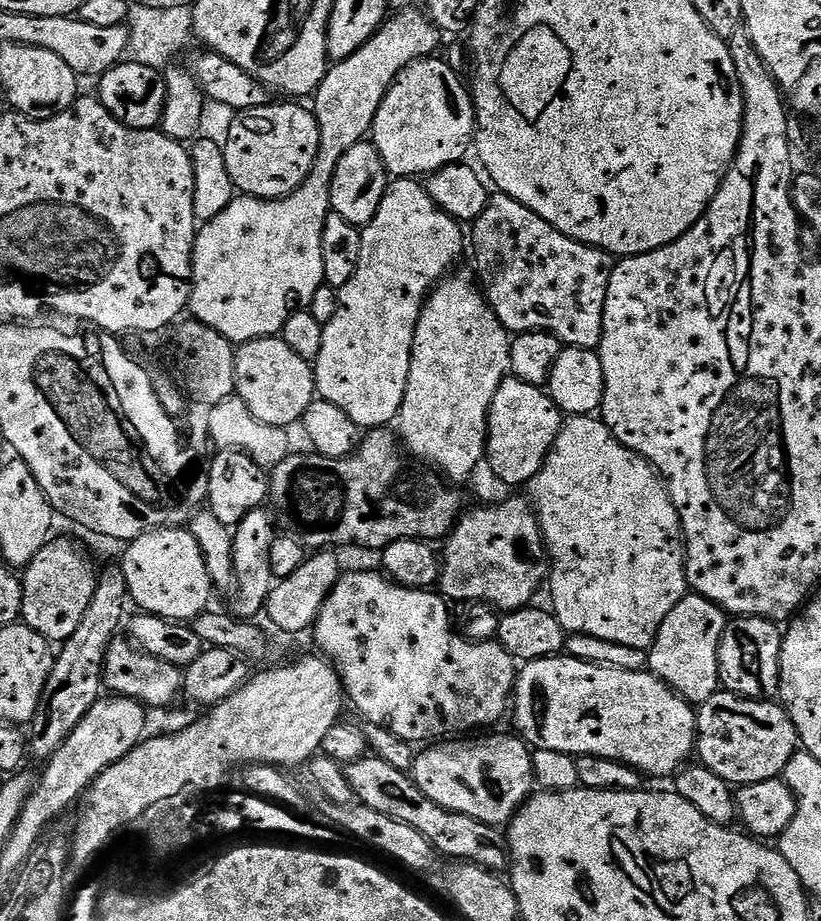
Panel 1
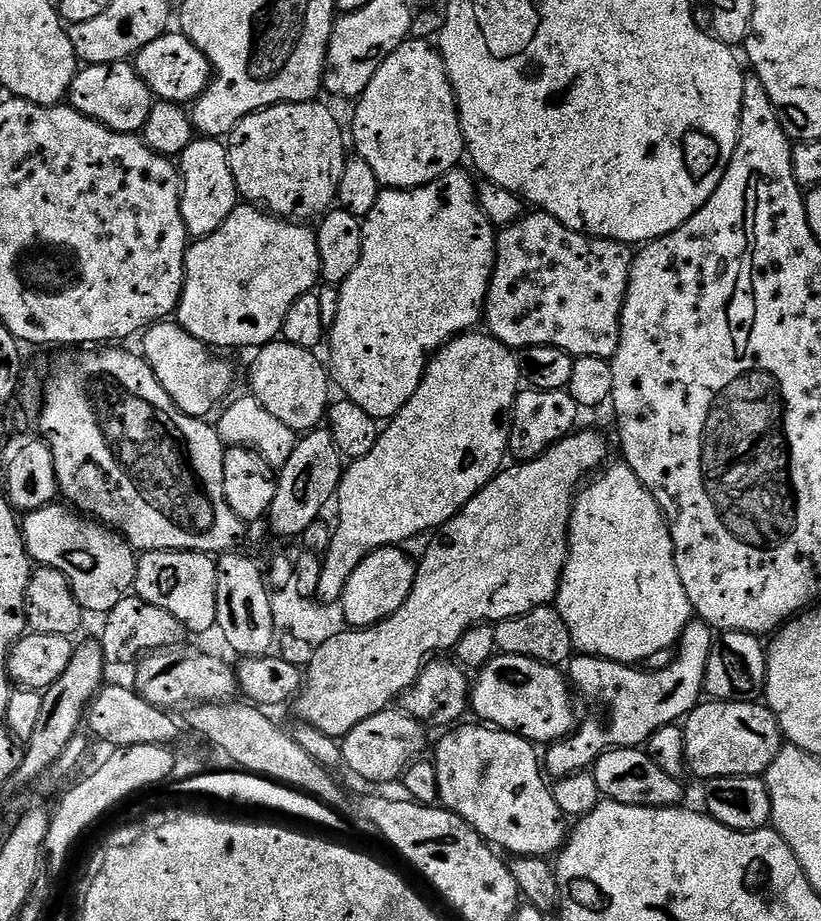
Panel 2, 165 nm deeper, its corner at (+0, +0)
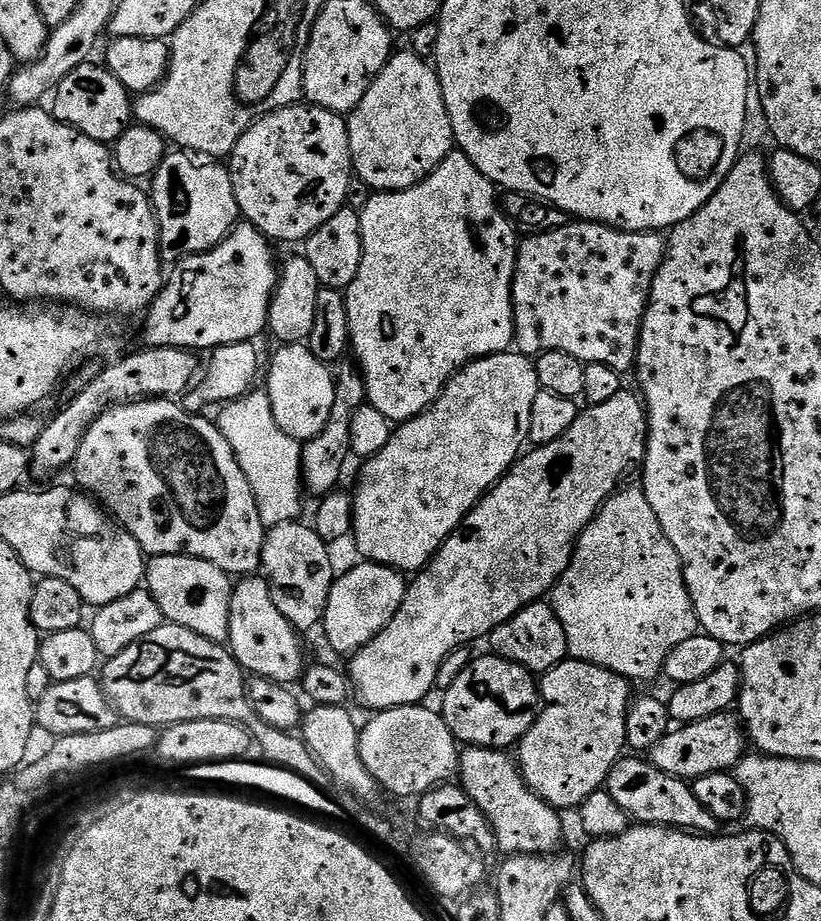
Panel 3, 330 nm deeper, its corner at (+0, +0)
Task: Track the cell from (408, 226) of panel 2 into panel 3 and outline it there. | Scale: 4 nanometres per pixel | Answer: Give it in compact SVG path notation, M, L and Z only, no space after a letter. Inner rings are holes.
M453 150L421 184L415 184L401 192L376 192L369 195L366 206L359 209L359 214L364 251L362 266L358 266L358 278L354 278L354 282L350 282L346 290L350 348L353 353L356 351L355 363L364 373L364 385L368 391L367 403L372 404L374 410L382 410L382 414L386 414L386 418L393 422L412 420L418 414L427 412L435 404L448 380L469 362L480 360L483 356L507 352L513 347L516 338L516 319L512 305L512 283L516 269L518 229L504 213L496 185L485 178L476 169L474 162L470 162L470 158L466 158L466 154L459 150Z

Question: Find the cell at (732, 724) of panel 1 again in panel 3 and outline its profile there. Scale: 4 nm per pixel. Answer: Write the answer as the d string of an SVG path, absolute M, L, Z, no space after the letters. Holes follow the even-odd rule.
M731 711L719 712L693 724L676 726L650 749L650 763L658 770L689 782L699 776L727 772L746 754L746 733L739 715Z

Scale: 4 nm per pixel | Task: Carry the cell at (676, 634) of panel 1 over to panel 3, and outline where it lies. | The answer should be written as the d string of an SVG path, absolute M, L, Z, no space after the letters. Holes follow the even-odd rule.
M571 658L543 673L539 685L542 701L540 715L534 726L530 726L527 734L518 741L520 773L530 790L552 808L576 810L586 802L586 798L590 798L590 794L601 791L607 785L610 770L625 755L628 742L626 718L628 706L634 699L633 685L624 676L602 666Z

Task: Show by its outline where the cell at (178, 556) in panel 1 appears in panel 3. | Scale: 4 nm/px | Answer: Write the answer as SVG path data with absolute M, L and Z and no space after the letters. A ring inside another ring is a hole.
M153 556L146 564L146 587L158 602L165 621L186 626L186 630L194 630L194 634L202 634L202 638L210 638L216 644L227 641L234 580L214 562L193 556Z

